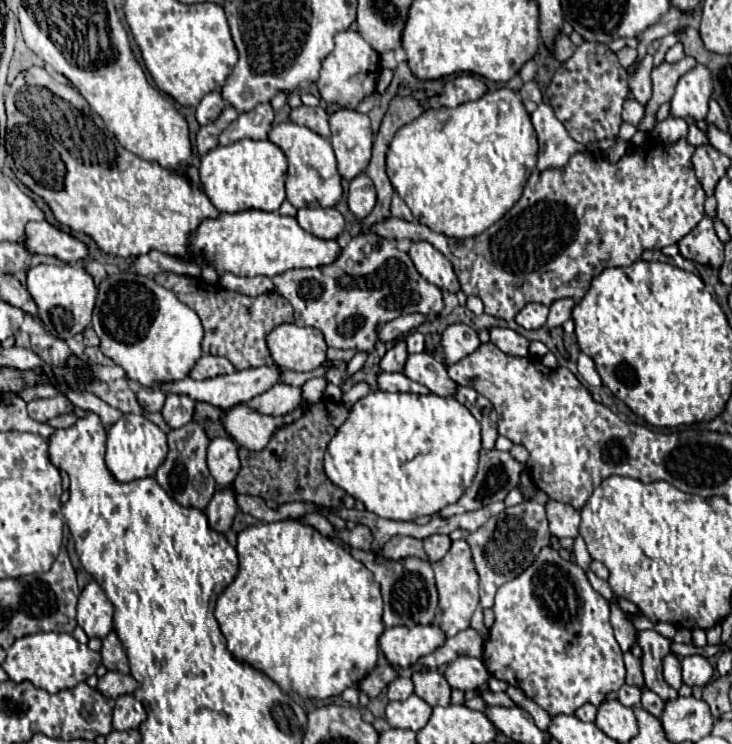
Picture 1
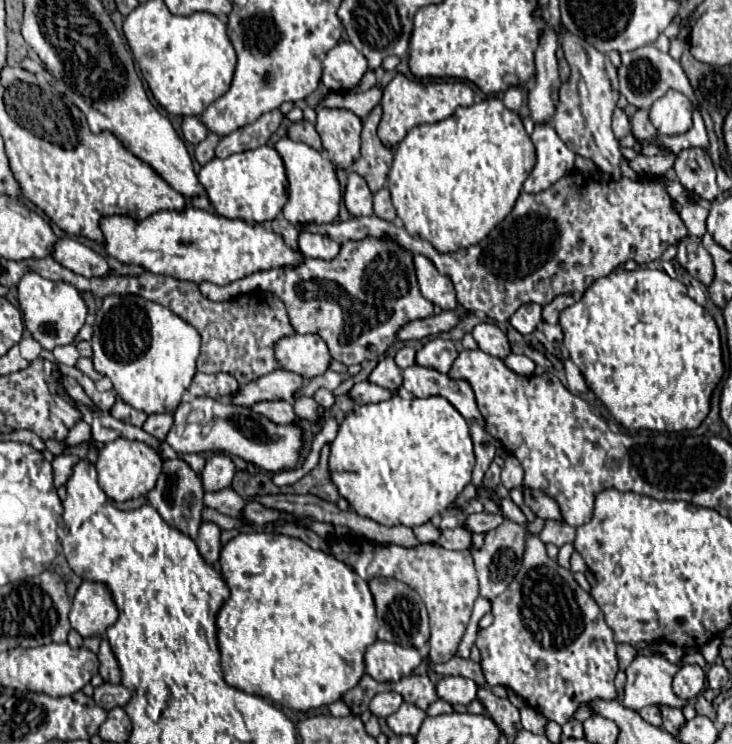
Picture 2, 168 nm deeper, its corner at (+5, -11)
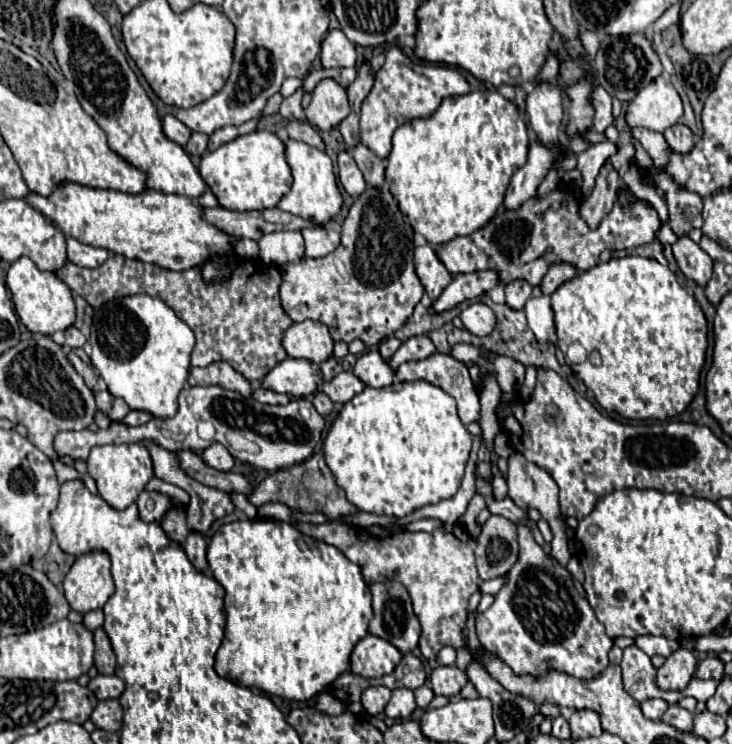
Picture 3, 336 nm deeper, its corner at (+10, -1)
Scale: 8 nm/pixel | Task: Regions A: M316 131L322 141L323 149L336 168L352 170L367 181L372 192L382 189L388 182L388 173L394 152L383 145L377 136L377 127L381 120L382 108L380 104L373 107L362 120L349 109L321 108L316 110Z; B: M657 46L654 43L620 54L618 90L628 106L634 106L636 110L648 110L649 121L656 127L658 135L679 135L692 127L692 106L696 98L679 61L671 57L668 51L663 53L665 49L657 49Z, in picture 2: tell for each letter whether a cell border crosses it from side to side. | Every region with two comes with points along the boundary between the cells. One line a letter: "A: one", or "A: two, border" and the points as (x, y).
A: two, border (362, 120), (359, 136), (359, 155), (352, 162), (349, 169)
B: two, border (694, 103), (679, 90), (668, 89), (647, 109)

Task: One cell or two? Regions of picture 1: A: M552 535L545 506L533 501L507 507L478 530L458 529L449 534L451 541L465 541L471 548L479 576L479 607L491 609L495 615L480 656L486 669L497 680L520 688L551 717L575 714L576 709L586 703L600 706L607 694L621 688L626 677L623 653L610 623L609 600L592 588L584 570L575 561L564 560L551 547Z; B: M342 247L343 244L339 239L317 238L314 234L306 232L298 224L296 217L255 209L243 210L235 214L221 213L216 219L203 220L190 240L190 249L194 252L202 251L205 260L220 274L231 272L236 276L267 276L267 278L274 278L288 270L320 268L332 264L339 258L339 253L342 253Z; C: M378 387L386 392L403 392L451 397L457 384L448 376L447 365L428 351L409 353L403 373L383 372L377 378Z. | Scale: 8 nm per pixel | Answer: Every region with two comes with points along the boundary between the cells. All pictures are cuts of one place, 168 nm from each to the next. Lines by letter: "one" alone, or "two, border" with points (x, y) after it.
A: two, border (550, 547), (544, 547), (532, 563), (511, 580), (506, 581), (495, 592), (491, 609)
B: one
C: two, border (402, 375), (418, 381), (430, 392)

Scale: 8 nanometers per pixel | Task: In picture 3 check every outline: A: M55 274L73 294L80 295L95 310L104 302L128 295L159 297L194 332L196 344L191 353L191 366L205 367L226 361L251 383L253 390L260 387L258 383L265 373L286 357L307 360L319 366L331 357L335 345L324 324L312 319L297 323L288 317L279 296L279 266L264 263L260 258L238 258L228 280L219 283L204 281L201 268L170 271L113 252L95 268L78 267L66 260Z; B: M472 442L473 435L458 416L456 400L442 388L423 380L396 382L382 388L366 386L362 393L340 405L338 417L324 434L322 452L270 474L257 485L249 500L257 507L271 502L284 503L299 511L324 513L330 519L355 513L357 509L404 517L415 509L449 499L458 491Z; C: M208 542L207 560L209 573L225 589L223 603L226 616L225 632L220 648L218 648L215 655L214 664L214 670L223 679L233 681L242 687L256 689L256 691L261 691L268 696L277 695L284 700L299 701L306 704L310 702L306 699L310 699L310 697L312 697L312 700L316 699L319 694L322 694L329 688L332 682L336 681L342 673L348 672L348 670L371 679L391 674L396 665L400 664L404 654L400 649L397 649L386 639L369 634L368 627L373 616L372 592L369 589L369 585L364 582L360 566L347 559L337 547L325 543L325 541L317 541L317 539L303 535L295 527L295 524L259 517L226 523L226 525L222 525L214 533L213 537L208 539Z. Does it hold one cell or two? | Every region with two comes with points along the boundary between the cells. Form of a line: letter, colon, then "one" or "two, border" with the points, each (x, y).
A: two, border (293, 323), (281, 336), (281, 346), (287, 356)
B: two, border (322, 452), (324, 460), (333, 474), (335, 483), (357, 508)
C: two, border (369, 634), (366, 634), (353, 647), (349, 657), (350, 669)

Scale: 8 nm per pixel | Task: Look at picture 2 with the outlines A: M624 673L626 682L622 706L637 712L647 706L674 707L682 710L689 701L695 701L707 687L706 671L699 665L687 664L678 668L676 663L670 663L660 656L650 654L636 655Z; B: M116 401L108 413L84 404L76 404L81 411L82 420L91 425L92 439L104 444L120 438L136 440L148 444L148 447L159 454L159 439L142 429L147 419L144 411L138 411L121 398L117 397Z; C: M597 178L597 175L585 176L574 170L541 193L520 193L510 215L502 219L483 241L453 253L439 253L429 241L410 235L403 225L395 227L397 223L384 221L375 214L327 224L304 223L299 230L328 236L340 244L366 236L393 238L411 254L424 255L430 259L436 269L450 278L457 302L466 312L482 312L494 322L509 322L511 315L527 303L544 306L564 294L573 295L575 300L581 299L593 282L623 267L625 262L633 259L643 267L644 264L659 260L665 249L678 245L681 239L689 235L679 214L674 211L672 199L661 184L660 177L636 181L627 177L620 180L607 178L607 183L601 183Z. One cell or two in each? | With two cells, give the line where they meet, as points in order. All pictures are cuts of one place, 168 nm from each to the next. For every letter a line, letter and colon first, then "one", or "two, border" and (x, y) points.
A: two, border (679, 668), (671, 679), (671, 688), (679, 697), (685, 698), (688, 701)
B: two, border (109, 412), (124, 422), (141, 427)
C: one

